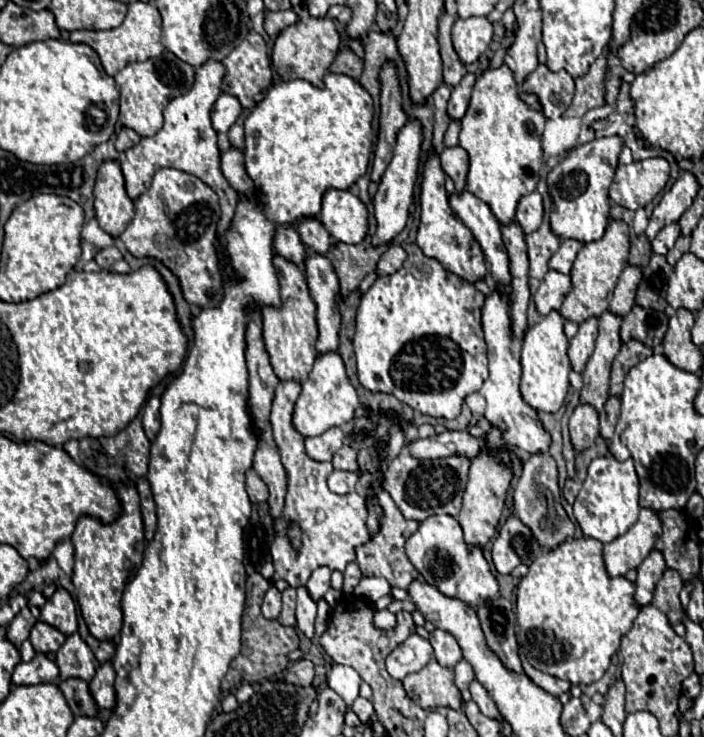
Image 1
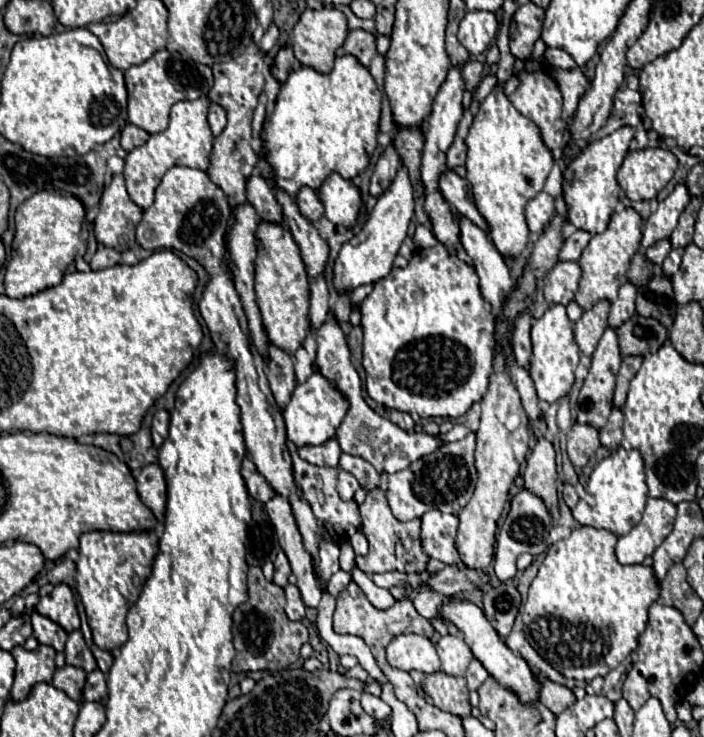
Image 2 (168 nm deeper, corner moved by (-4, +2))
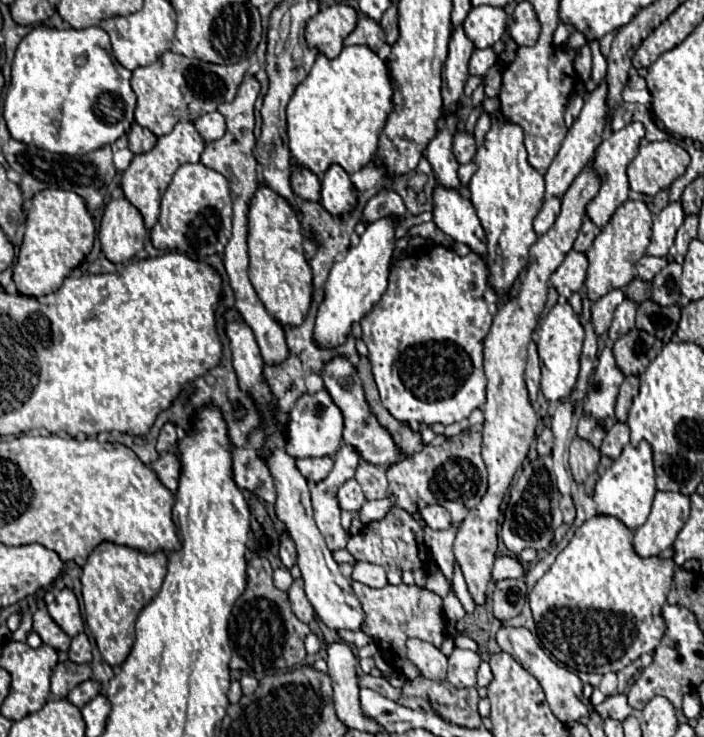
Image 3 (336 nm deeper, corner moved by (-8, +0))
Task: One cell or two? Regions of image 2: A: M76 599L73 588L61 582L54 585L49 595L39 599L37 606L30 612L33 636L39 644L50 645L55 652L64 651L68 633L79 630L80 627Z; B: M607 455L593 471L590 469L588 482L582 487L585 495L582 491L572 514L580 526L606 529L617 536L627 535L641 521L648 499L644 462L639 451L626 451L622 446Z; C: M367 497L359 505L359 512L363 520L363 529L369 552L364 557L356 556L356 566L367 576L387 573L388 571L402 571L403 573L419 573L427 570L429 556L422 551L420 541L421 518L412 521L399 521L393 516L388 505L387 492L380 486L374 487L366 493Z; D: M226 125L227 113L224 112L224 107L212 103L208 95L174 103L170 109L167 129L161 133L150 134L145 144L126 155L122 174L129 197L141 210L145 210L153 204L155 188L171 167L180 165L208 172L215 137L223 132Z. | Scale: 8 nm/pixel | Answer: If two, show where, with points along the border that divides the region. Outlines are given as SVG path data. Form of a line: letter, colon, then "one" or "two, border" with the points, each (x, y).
A: two, border (33, 609), (54, 620), (67, 633)
B: one
C: one
D: two, border (212, 103), (207, 109), (206, 118), (210, 130), (216, 135)

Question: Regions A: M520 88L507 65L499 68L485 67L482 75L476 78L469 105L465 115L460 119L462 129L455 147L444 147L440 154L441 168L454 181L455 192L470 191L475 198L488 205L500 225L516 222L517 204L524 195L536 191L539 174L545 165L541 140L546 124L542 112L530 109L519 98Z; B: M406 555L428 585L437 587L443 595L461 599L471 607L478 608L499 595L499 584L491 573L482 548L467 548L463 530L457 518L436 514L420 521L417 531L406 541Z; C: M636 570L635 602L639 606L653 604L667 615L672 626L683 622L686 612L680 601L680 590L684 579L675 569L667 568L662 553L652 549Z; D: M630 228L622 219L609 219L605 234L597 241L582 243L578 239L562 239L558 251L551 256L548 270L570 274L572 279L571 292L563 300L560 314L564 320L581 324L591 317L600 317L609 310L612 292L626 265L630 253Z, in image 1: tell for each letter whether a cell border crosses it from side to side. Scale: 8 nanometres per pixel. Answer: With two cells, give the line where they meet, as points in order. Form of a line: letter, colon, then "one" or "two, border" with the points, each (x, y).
A: two, border (458, 143), (467, 153), (465, 189)
B: one
C: two, border (666, 567), (652, 590), (651, 603)
D: two, border (584, 244), (576, 253), (570, 273)

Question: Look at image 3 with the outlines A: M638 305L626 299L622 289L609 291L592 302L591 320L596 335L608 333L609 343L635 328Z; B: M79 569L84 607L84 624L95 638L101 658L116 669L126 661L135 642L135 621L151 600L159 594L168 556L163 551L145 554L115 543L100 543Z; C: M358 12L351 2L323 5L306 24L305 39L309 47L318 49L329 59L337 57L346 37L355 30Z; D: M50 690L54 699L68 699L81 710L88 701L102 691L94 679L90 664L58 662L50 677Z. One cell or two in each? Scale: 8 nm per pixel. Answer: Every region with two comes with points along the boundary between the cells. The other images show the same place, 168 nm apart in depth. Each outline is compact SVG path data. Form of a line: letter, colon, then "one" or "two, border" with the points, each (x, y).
A: two, border (625, 297), (613, 313), (608, 326), (608, 332)
B: one
C: one
D: two, border (93, 678), (88, 678), (75, 686), (66, 695), (66, 698)

